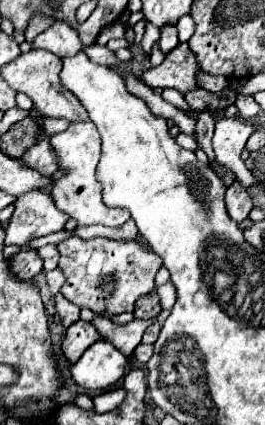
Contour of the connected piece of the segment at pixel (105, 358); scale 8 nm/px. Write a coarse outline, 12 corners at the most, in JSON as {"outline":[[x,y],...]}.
{"outline":[[99,340],[71,366],[89,392],[121,384],[127,358]]}

